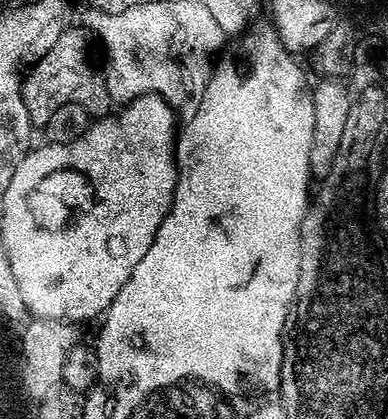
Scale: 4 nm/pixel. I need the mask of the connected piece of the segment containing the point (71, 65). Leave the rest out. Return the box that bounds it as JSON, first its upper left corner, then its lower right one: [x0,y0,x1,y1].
[23,30,114,129]

